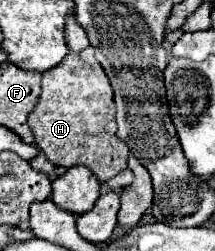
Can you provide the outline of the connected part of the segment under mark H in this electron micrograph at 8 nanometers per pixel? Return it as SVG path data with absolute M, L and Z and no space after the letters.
M87 47L77 55L69 53L57 67L43 73L41 97L29 115L29 127L35 135L37 147L55 165L85 165L101 183L127 169L129 149L117 139L113 89L103 67L95 59L93 47Z

